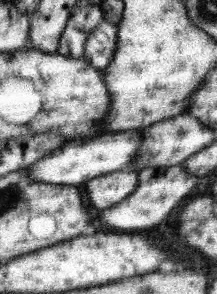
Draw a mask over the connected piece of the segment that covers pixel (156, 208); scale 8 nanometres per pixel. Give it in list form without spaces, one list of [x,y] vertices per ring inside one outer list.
[[[183,163],[178,166],[168,167],[163,170],[150,169],[138,173],[138,186],[134,188],[126,200],[116,203],[113,207],[100,210],[98,223],[106,229],[114,229],[114,232],[133,233],[146,231],[158,223],[164,223],[164,219],[171,216],[172,210],[184,201],[184,198],[194,189],[198,183],[198,177],[192,173],[186,173]]]

